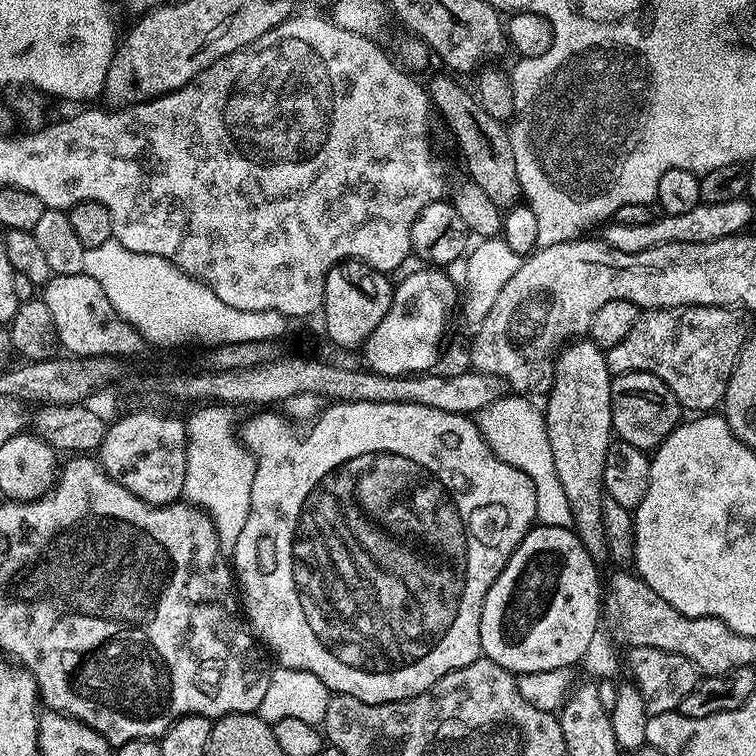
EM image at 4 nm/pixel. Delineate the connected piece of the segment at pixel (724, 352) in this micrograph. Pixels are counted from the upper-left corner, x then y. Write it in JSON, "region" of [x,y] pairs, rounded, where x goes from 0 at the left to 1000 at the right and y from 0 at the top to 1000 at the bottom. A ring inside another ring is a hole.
{"region":[[[917,402],[902,407],[858,407],[848,411],[833,435],[833,442],[823,452],[802,466],[804,472],[804,491],[811,497],[821,497],[829,492],[858,492],[876,505],[897,526],[901,541],[915,548],[937,548],[942,540],[956,530],[966,495],[974,483],[976,468],[981,463],[987,448],[984,423],[972,407],[935,407],[927,402]]]}

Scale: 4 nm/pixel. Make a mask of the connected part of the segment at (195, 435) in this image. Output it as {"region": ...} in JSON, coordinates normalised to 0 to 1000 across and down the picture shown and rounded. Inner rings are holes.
{"region":[[[286,544],[291,545],[259,545],[247,552],[249,599],[242,660],[261,672],[269,672],[280,684],[291,726],[298,733],[306,733],[331,680],[331,648],[339,611],[315,583],[310,566],[302,562],[302,550],[296,546],[300,544]]]}

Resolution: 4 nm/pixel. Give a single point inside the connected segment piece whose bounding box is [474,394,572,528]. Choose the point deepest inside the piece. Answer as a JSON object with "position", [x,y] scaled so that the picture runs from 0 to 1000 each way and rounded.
{"position":[680,567]}

